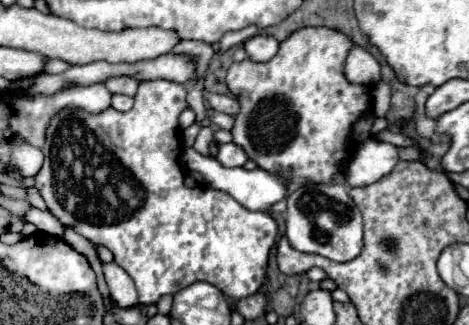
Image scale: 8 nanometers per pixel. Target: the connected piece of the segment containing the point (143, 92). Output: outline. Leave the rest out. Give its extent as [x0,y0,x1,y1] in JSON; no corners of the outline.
[34,79,278,305]

